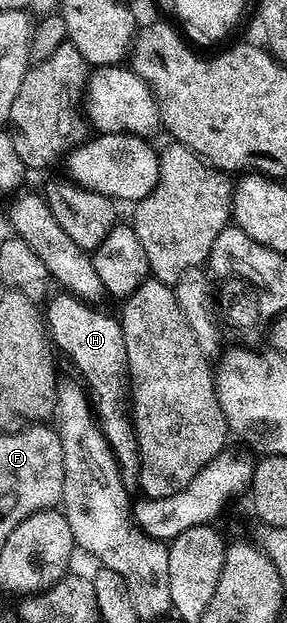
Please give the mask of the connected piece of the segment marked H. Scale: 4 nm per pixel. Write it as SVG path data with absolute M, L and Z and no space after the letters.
M60 292L46 306L46 325L52 345L61 355L72 361L72 366L84 377L83 385L94 403L94 414L100 423L100 431L108 441L108 446L116 458L122 476L122 484L129 492L140 490L140 453L136 429L130 417L130 383L128 361L126 360L126 340L122 340L119 317L95 310L83 298L69 292Z

